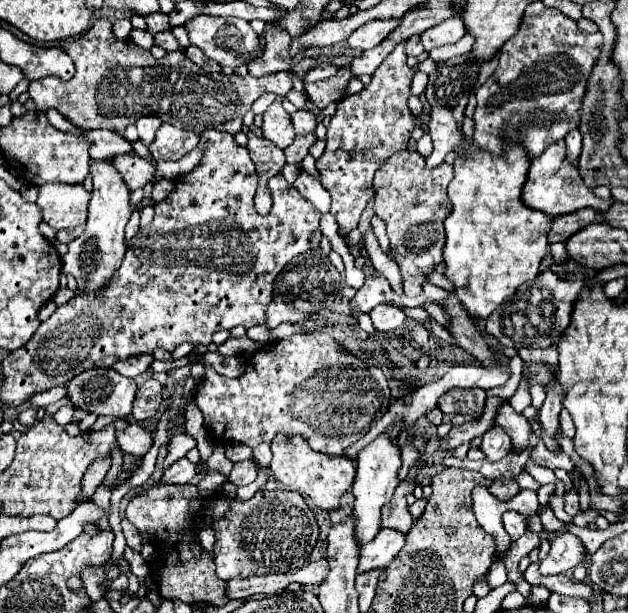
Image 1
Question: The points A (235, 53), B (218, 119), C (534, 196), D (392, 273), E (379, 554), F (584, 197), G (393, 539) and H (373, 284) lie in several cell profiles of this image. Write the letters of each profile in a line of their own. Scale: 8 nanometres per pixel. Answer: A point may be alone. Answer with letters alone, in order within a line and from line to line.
A
B
C F
D
E G
H

